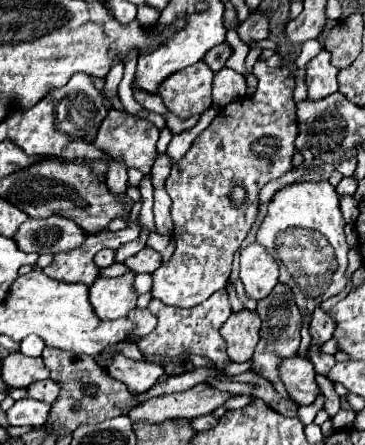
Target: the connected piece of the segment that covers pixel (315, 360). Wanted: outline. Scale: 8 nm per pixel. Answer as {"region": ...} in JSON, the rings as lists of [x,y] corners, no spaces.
{"region":[[[310,344],[310,348],[308,348],[308,360],[314,364],[314,370],[318,374],[328,374],[330,368],[334,366],[334,362],[336,362],[334,356],[320,352],[320,344]]]}

